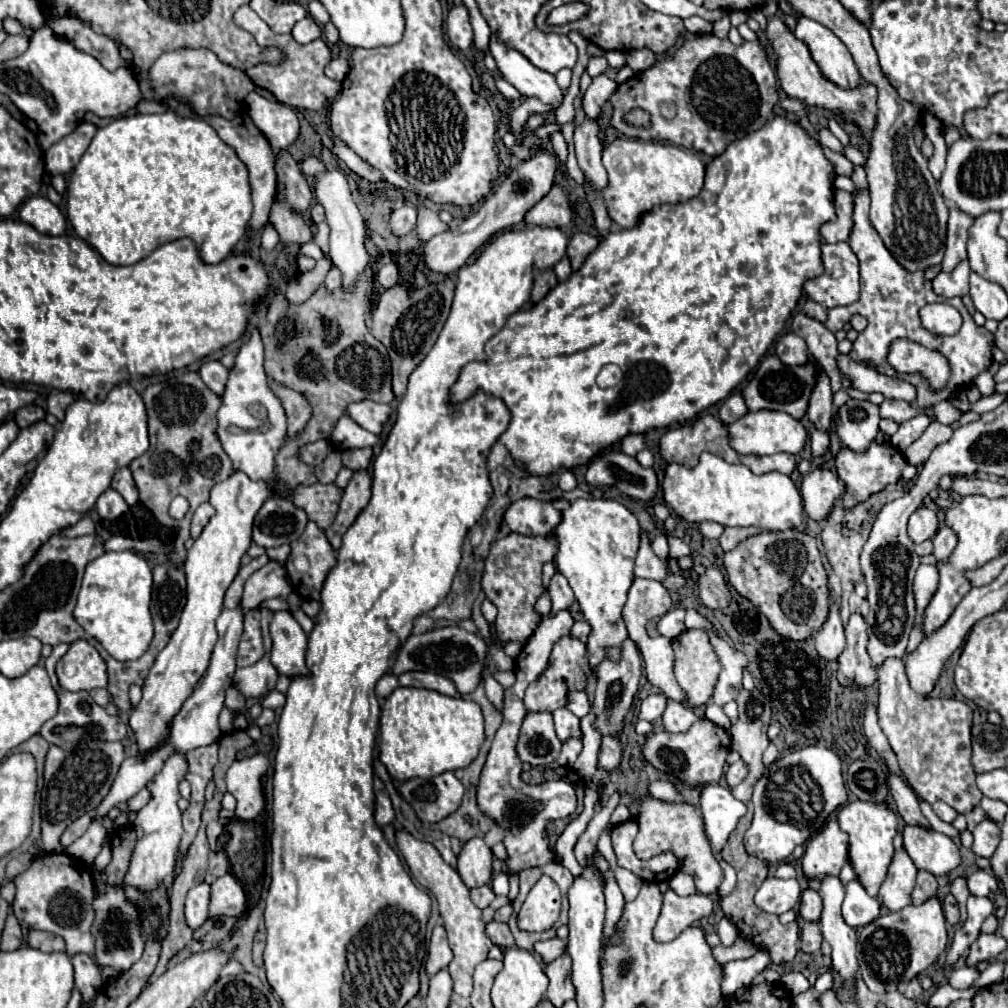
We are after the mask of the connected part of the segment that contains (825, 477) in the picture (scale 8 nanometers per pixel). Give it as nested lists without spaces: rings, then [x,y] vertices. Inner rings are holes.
[[[817,468],[817,470],[809,472],[801,484],[805,514],[815,522],[825,520],[829,516],[831,508],[835,506],[835,502],[839,500],[841,492],[843,492],[841,480],[831,470]]]

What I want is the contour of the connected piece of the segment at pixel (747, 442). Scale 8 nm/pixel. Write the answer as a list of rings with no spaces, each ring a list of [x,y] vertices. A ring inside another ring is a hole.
[[[773,410],[749,412],[747,416],[729,424],[727,430],[731,436],[731,446],[739,454],[759,454],[759,456],[761,454],[777,454],[777,452],[799,454],[807,442],[807,430],[799,420],[795,420],[793,416],[789,416],[785,412],[773,412]]]

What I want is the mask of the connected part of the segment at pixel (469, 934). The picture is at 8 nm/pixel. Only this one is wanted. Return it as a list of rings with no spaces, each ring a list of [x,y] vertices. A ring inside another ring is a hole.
[[[397,830],[395,834],[397,838],[397,846],[413,874],[413,878],[423,886],[427,888],[429,892],[435,894],[437,898],[437,904],[439,904],[439,912],[441,912],[441,918],[443,918],[443,924],[445,924],[445,930],[447,930],[447,936],[449,936],[449,946],[455,954],[455,958],[451,960],[449,964],[449,972],[451,972],[451,978],[455,982],[455,992],[461,994],[461,996],[469,996],[471,990],[473,990],[473,970],[479,962],[483,962],[493,946],[493,942],[487,938],[485,934],[485,924],[481,922],[481,910],[471,902],[469,898],[469,888],[463,884],[463,880],[459,878],[457,870],[451,868],[439,854],[439,850],[425,842],[425,840],[417,840],[415,836],[411,836],[407,830]]]

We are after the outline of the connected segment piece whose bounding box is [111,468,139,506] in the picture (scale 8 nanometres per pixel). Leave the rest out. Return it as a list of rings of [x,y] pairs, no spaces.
[[[121,468],[121,470],[115,474],[111,486],[123,496],[123,500],[125,500],[129,506],[135,506],[135,504],[137,504],[139,494],[137,494],[137,488],[135,488],[135,482],[133,482],[133,476],[131,476],[129,468]]]

